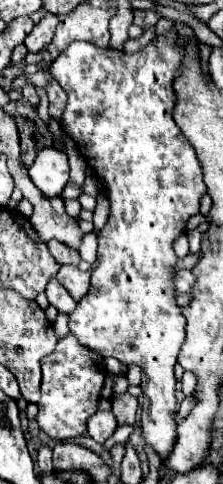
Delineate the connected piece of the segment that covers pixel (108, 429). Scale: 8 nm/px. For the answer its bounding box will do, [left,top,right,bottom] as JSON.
[87,410,117,442]

